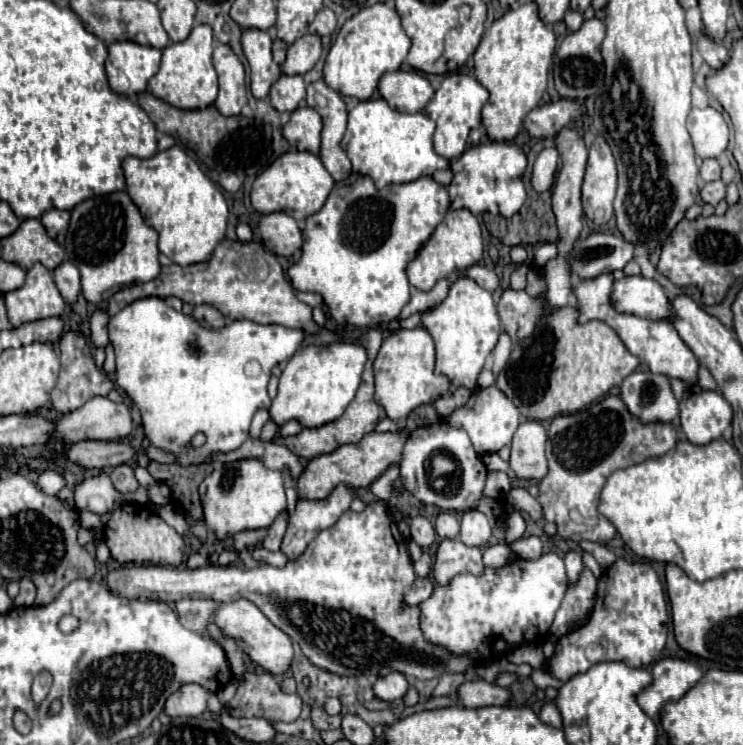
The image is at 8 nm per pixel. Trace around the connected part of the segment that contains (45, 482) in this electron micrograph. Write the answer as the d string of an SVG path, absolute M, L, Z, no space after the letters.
M44 470L40 474L40 478L38 478L38 486L46 494L58 494L66 486L66 480L64 480L64 476L58 470Z

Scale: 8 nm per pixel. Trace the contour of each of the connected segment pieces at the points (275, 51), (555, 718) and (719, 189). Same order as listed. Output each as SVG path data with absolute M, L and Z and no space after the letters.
M276 38L276 40L274 40L274 44L272 44L272 56L274 56L274 62L278 62L278 64L284 64L286 50L288 50L288 44Z
M546 702L542 712L540 712L540 720L548 726L554 726L554 728L560 728L562 726L562 718L560 718L560 712L556 710L556 706L552 702Z
M722 180L708 182L708 184L702 188L702 192L700 192L702 202L708 202L708 204L712 204L712 206L716 206L716 204L724 198L724 194L726 194L726 184L724 184Z

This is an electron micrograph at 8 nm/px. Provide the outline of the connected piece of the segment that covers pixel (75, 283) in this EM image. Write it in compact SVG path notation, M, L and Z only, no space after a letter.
M62 262L56 270L54 270L54 282L62 294L62 298L70 304L76 302L78 294L80 294L80 272L72 262Z

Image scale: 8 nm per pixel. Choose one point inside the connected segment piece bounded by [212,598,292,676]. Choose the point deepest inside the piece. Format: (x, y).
(269, 647)

